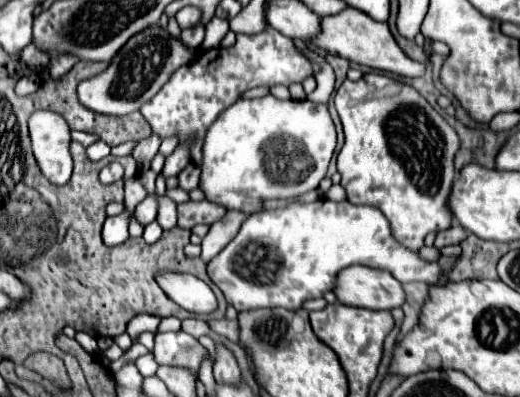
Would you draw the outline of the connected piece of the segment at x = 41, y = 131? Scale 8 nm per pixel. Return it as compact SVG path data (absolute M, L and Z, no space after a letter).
M35 111L29 119L31 147L41 173L57 187L71 179L73 159L69 153L69 125L59 113Z

